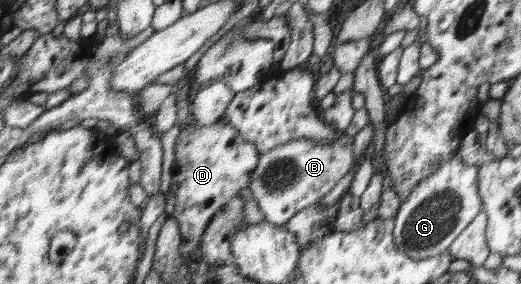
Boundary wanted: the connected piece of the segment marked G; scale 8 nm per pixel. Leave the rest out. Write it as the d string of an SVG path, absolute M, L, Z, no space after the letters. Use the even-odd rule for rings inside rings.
M455 156L443 162L430 177L419 182L417 189L401 202L394 217L394 244L411 259L422 260L443 253L453 240L481 211L483 202L477 187L479 166L467 165Z

